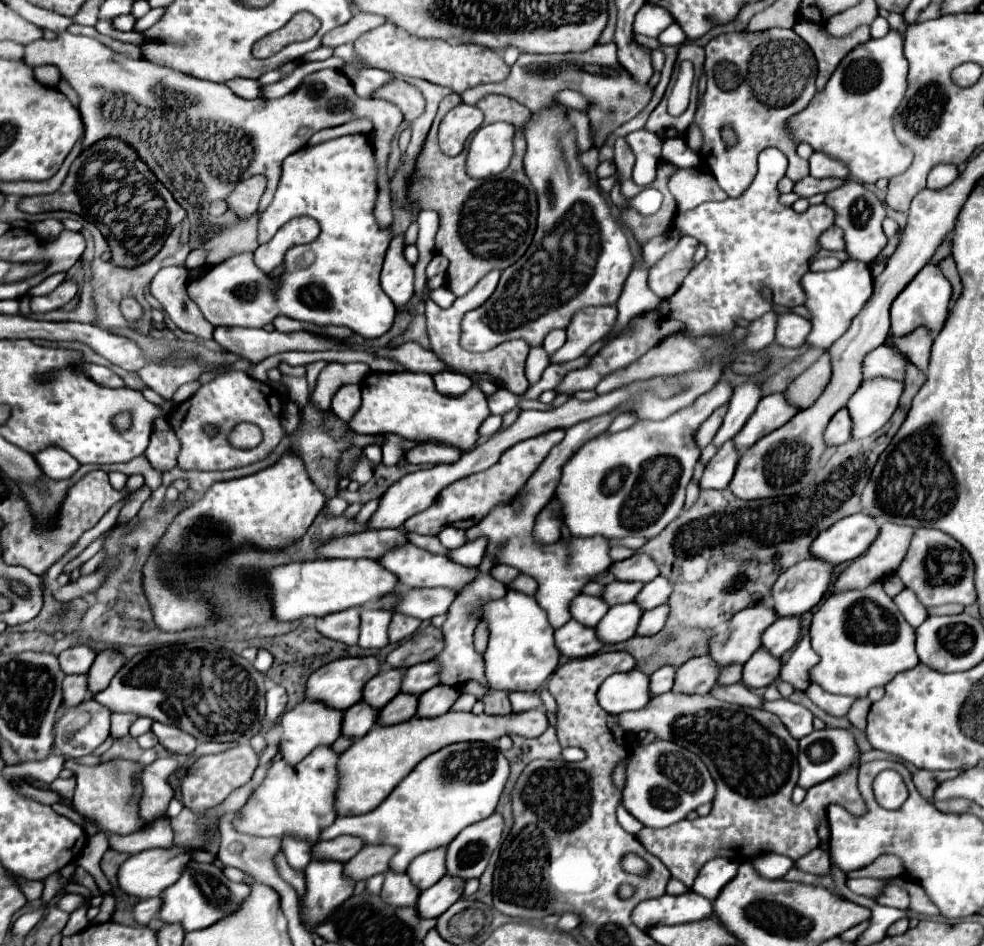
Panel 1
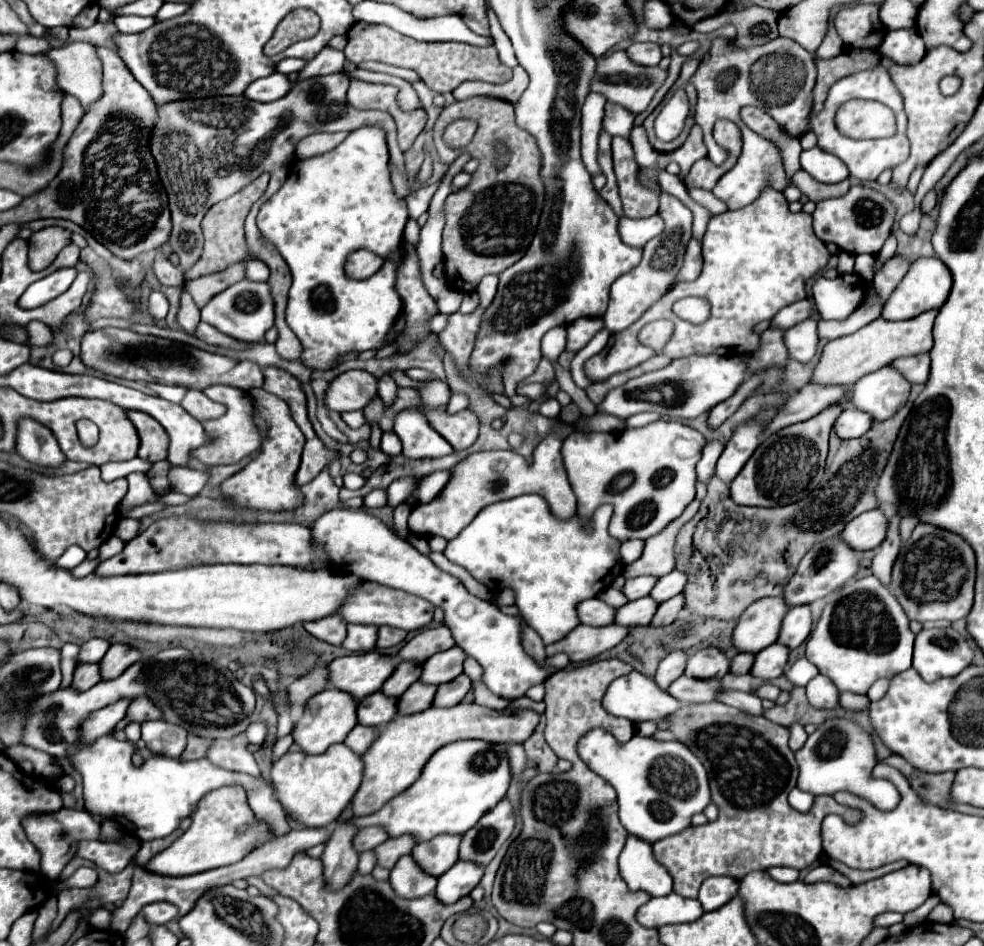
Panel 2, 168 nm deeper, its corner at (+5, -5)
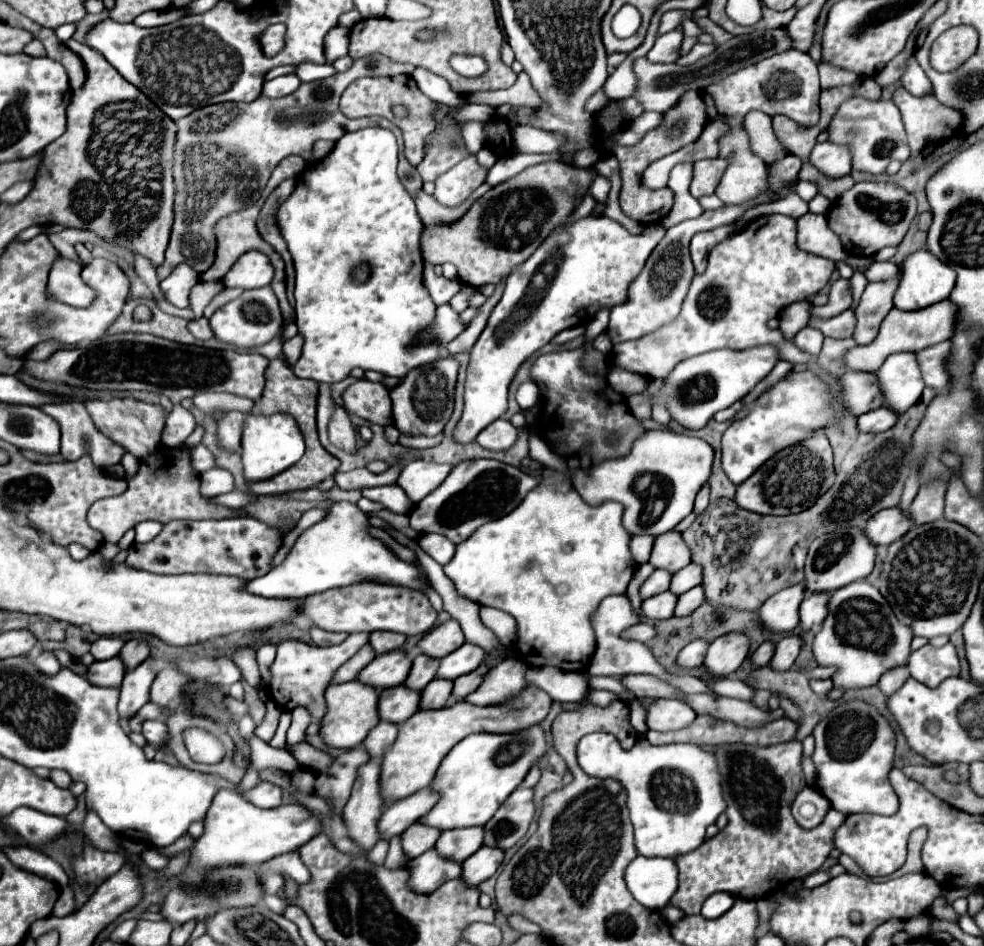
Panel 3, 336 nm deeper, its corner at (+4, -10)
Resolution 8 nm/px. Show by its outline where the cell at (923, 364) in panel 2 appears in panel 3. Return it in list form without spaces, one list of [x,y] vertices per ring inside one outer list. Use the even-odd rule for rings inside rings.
[[[945,340],[945,342],[935,344],[931,348],[925,348],[917,354],[925,386],[945,390],[945,386],[949,382],[949,374],[945,370],[945,358],[949,354],[949,348],[951,348],[951,342]]]

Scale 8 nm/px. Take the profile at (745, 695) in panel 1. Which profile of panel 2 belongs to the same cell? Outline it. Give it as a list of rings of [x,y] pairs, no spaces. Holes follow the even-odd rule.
[[[678,677],[670,687],[668,693],[672,697],[676,697],[678,701],[686,703],[686,705],[694,705],[694,703],[710,703],[716,697],[716,687],[710,681],[704,679],[692,679],[692,677]]]

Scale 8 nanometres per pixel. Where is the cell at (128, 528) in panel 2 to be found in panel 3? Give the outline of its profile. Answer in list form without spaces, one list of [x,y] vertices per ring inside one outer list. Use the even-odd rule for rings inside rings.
[[[151,520],[137,524],[135,526],[135,542],[149,542],[149,540],[153,540],[161,532],[161,528],[163,528],[163,524],[151,522]]]

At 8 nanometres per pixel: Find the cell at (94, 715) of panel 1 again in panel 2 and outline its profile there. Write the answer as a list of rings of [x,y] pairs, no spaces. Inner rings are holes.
[[[120,699],[120,701],[108,705],[108,707],[100,709],[100,711],[94,711],[94,713],[84,721],[84,725],[82,725],[82,739],[84,739],[86,743],[92,743],[94,739],[98,739],[98,737],[110,733],[110,731],[116,727],[116,723],[118,723],[120,719],[124,719],[126,707],[128,707],[130,703],[132,703],[130,699]]]

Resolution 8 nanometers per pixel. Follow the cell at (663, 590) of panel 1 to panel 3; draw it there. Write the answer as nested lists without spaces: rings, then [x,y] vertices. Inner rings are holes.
[[[689,564],[685,568],[681,568],[679,572],[673,574],[673,580],[671,580],[671,586],[669,590],[675,594],[675,596],[681,596],[683,592],[695,588],[701,584],[701,578],[703,578],[703,572],[697,564]]]

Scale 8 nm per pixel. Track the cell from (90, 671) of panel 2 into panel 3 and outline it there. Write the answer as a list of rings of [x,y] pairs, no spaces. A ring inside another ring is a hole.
[[[117,656],[113,660],[93,662],[91,666],[87,666],[85,674],[85,678],[95,686],[119,686],[123,676],[125,676],[125,666]]]

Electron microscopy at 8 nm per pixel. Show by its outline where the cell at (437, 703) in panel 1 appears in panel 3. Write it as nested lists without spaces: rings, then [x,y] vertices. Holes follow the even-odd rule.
[[[481,664],[475,672],[469,672],[467,676],[459,676],[455,682],[453,682],[453,698],[455,700],[463,700],[467,694],[475,692],[477,686],[481,684],[481,678],[483,674],[487,672],[489,668],[485,664]]]

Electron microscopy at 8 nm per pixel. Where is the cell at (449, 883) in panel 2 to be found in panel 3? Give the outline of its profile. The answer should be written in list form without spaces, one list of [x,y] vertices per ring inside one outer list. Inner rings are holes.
[[[479,848],[471,858],[467,858],[461,866],[461,880],[467,884],[467,888],[477,888],[483,880],[491,878],[497,870],[497,866],[503,860],[503,852],[499,848]]]

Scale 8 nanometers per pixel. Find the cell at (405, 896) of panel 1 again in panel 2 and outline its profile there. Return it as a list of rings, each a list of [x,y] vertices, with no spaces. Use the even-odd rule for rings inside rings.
[[[404,855],[390,871],[390,883],[396,895],[406,899],[416,899],[432,893],[438,885],[438,877],[422,871],[422,867],[416,863],[412,855]]]

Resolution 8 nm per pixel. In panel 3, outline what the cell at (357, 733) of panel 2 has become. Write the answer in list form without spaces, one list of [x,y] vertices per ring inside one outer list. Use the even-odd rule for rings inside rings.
[[[379,722],[369,736],[363,740],[363,748],[369,752],[369,756],[373,760],[381,760],[383,750],[387,750],[391,746],[391,742],[395,742],[397,738],[397,724],[391,722]]]

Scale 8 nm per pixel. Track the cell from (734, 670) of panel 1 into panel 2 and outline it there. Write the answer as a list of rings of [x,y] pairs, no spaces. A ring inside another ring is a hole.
[[[740,653],[734,657],[732,665],[730,665],[730,673],[734,675],[742,675],[742,673],[748,673],[750,667],[754,663],[754,655],[746,655],[746,653]]]

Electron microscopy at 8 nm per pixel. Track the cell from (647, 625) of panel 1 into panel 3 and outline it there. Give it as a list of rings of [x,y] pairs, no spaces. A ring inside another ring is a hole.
[[[701,586],[691,588],[691,590],[687,590],[685,594],[679,596],[677,606],[675,606],[675,616],[689,616],[689,614],[691,614],[693,610],[697,610],[703,602],[705,602],[703,588],[701,588]]]

